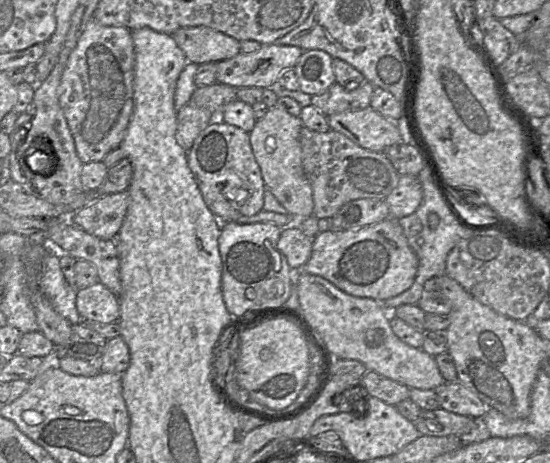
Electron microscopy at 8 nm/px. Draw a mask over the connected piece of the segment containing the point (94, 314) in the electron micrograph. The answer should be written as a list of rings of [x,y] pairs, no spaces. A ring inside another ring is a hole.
[[[99,281],[77,290],[76,307],[81,318],[87,322],[108,324],[118,321],[120,316],[118,296]]]

